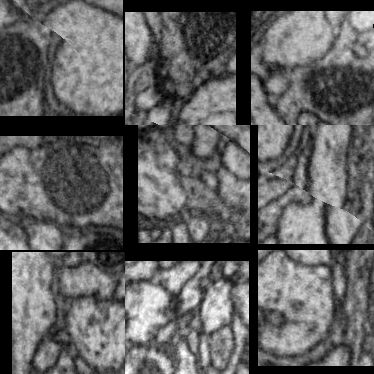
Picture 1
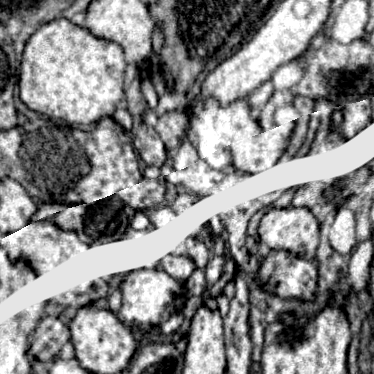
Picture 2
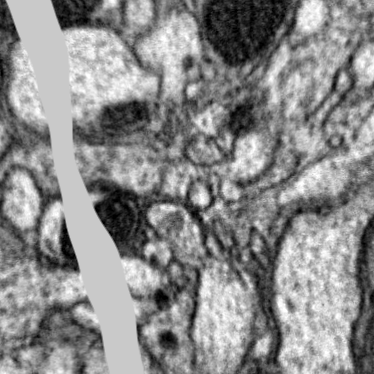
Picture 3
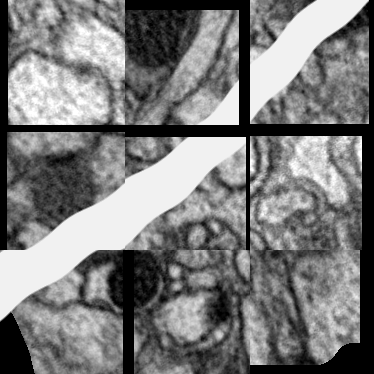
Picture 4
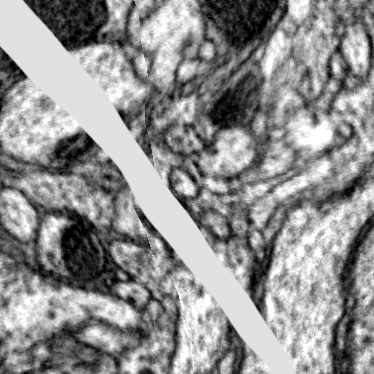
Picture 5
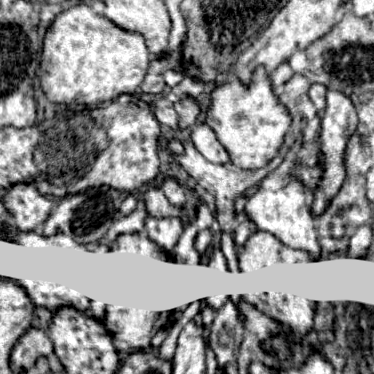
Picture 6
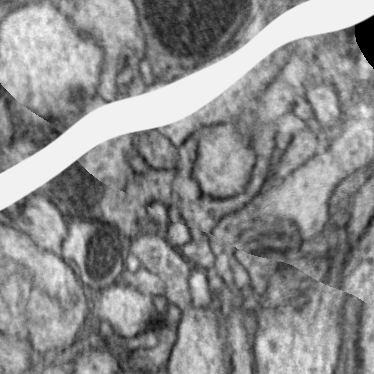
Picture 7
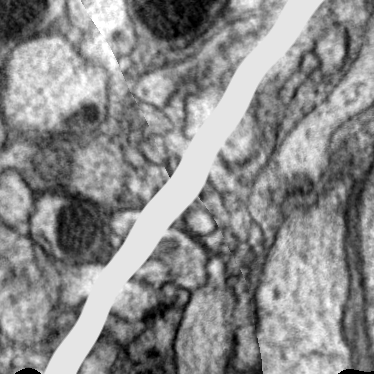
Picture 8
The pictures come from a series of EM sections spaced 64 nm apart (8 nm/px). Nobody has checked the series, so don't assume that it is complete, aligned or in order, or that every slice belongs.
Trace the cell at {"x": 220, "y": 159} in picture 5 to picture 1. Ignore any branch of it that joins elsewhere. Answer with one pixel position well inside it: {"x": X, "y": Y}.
{"x": 225, "y": 123}

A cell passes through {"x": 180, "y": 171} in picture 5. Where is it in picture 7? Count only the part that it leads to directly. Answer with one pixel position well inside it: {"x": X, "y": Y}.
{"x": 178, "y": 234}

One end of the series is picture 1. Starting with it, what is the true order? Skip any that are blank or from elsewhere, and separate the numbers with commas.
1, 6, 2, 4, 7, 8, 3, 5

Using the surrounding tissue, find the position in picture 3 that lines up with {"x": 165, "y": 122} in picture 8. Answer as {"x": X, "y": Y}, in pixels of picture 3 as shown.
{"x": 215, "y": 153}

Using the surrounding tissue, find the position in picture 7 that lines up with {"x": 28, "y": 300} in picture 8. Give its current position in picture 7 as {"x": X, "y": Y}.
{"x": 59, "y": 321}

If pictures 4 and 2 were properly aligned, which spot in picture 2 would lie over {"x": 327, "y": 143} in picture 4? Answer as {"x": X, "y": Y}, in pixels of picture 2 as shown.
{"x": 357, "y": 181}

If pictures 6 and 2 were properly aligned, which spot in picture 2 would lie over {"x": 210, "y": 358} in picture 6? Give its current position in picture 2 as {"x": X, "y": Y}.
{"x": 224, "y": 357}

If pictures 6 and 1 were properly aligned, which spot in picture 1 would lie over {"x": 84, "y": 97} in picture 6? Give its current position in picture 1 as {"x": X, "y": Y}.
{"x": 87, "y": 111}

